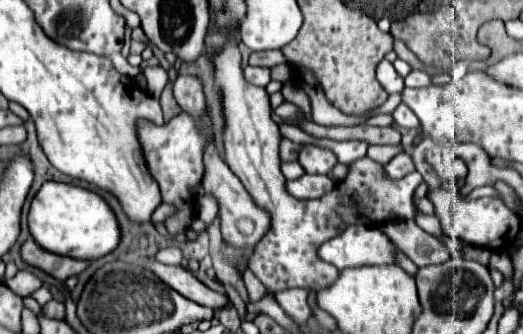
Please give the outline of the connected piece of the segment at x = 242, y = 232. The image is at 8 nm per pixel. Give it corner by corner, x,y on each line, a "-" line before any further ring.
210,139
210,143
206,143
204,165
206,165
206,173
204,173
204,179
202,179
202,187
204,187
204,195
214,197
216,203
218,203
218,219
220,219
222,239
226,243
234,245
234,249
252,249
264,237
264,233
268,231
270,217
266,215
266,211
256,207
256,203
248,195
248,191
244,189
240,179
220,159
214,139

